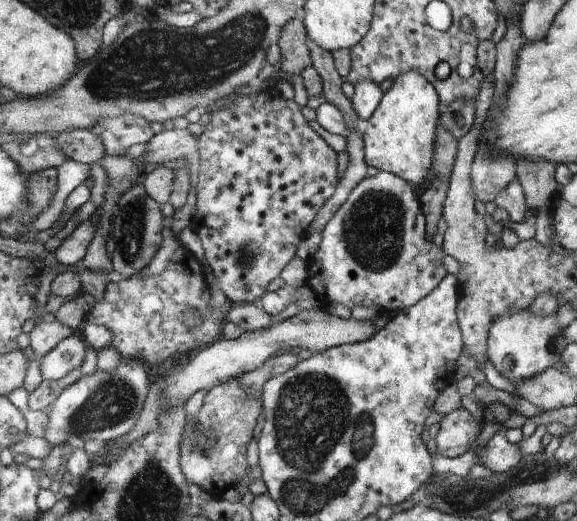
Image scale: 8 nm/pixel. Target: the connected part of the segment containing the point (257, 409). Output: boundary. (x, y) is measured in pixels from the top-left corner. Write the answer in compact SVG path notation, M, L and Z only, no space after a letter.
M297 352L270 357L270 360L267 360L262 368L229 378L228 381L208 390L206 397L204 397L204 405L200 407L194 425L185 429L181 442L181 469L184 471L185 477L189 479L190 484L196 484L204 489L213 499L220 499L232 485L244 478L248 468L247 447L253 439L253 430L263 409L264 384L272 377L296 367L298 362Z

